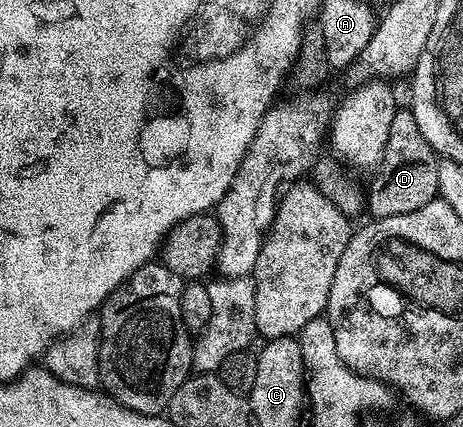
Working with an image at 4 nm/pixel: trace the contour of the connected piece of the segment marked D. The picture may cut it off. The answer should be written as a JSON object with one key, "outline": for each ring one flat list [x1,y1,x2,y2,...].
{"outline":[[400,107,393,114,393,122,389,126,389,138,385,141,385,150,383,158,377,165,379,173,375,176,375,181,371,184,371,190,365,194,365,202,368,211,371,210,371,216,378,218,380,216,396,216,397,214,407,214,409,210,415,210,428,204,430,200,439,196,439,153,435,152,425,142,425,134,417,130,417,118,413,118,410,107]]}

